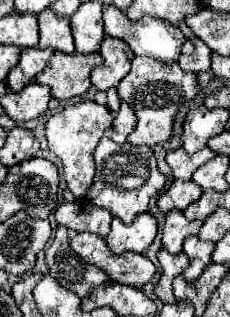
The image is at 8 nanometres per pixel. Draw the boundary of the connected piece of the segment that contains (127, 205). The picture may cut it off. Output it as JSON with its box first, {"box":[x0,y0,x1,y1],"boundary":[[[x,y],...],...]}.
{"box":[87,137,165,223],"boundary":[[[103,137],[95,149],[95,177],[93,177],[93,183],[87,191],[87,199],[99,207],[105,207],[111,211],[113,217],[119,217],[123,223],[131,223],[135,219],[135,215],[147,211],[147,205],[149,205],[149,199],[161,191],[165,187],[165,177],[159,173],[157,169],[157,161],[153,157],[153,151],[145,145],[131,145],[131,143],[123,143],[123,145],[117,145],[113,143],[111,139]]]}

